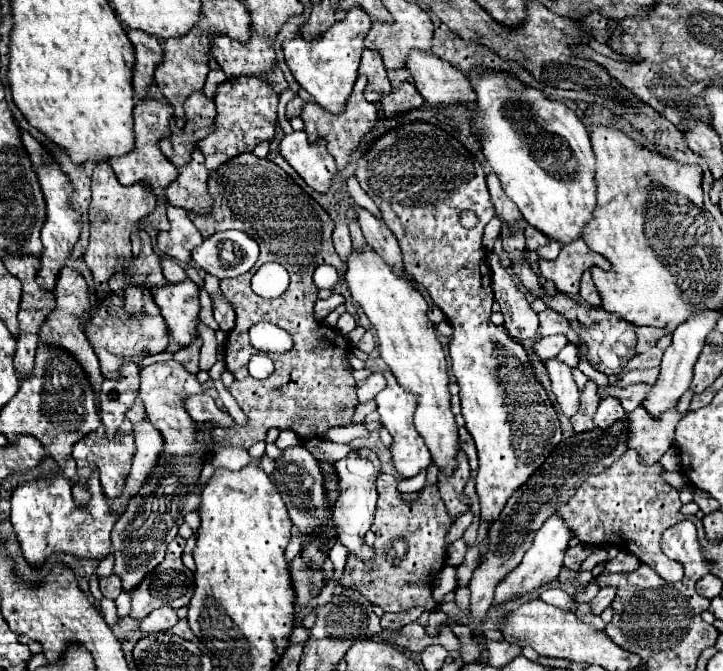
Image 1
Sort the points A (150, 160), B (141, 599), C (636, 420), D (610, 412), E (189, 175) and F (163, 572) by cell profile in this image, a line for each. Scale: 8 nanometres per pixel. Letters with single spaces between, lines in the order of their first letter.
A
B F
C
D
E

